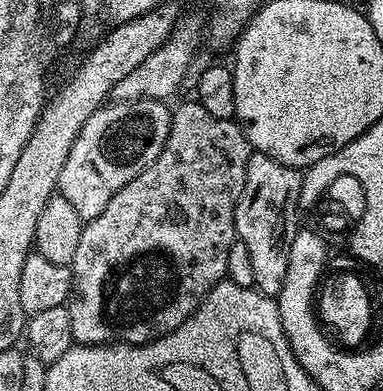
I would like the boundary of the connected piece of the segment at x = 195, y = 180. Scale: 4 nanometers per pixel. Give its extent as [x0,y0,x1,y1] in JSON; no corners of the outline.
[66,101,253,345]

